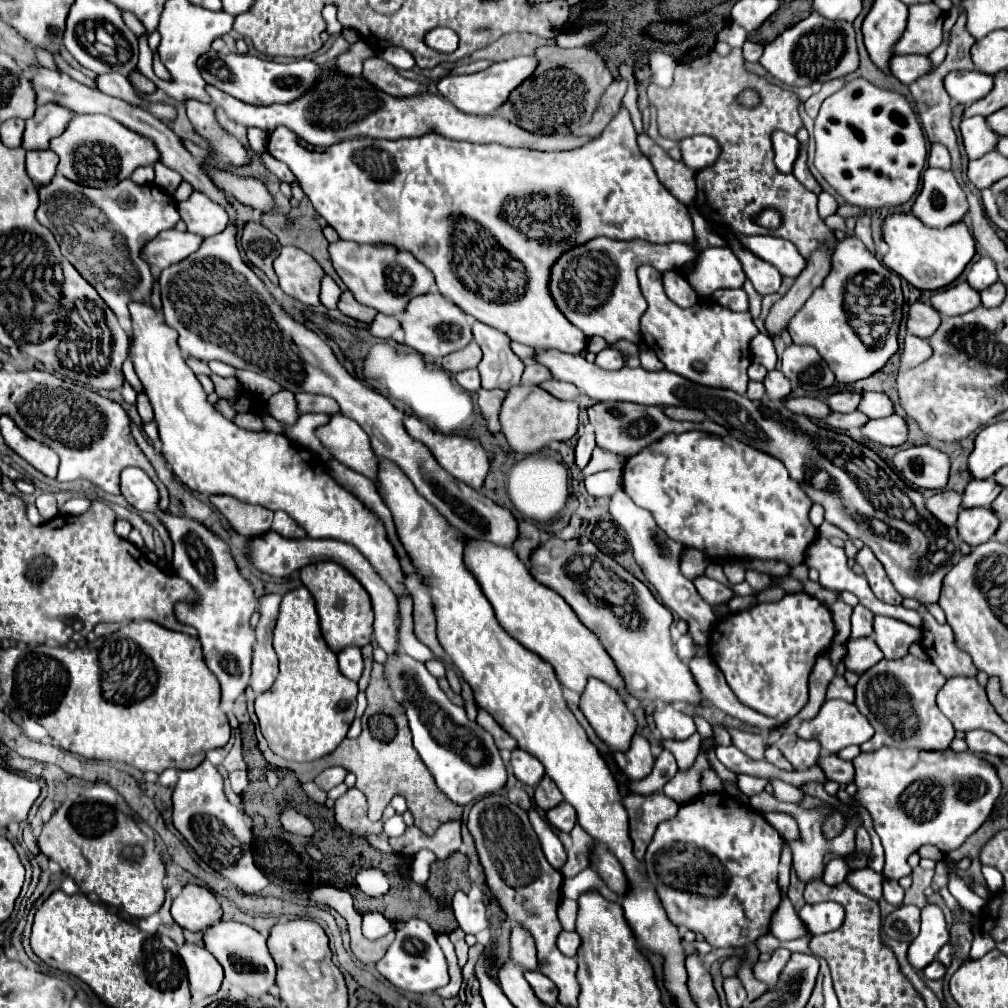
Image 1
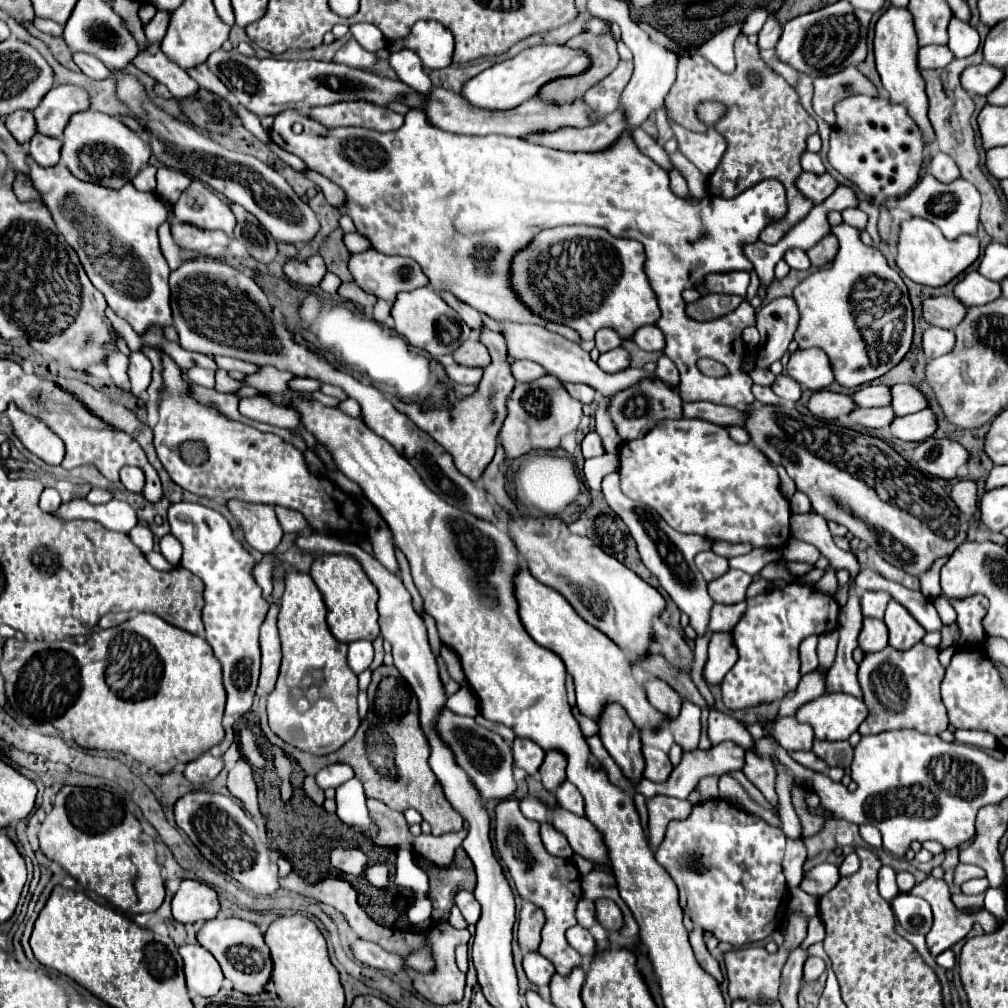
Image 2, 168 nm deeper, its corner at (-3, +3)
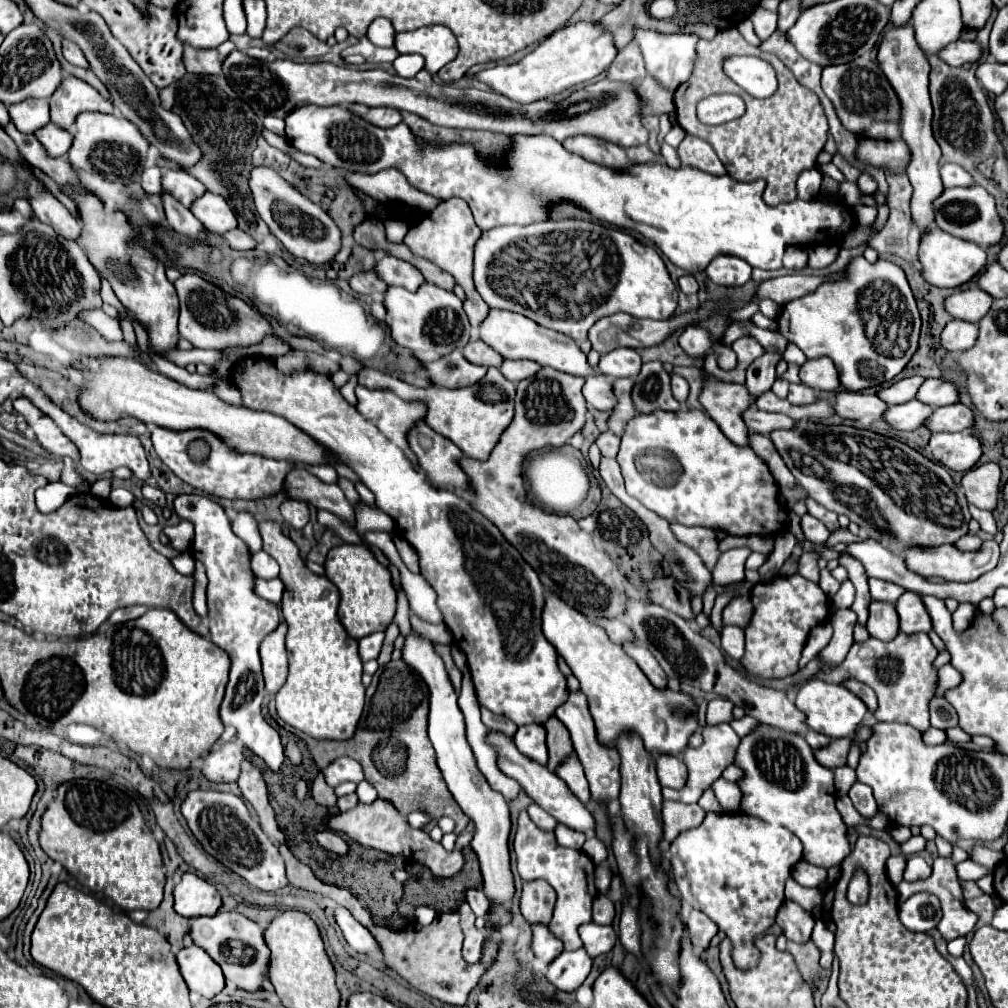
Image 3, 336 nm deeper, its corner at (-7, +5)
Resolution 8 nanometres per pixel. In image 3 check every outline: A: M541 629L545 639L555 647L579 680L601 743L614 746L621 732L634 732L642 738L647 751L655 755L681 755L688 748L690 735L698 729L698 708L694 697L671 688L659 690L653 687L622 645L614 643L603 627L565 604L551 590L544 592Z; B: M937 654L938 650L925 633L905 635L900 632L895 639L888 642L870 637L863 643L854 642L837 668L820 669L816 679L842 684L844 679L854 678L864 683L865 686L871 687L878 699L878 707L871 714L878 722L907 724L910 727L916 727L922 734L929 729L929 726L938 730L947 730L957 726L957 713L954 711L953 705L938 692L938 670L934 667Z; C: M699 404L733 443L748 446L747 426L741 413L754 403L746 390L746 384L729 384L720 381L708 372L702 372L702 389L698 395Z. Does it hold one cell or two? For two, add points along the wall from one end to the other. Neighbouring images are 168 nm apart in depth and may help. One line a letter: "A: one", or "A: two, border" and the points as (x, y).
A: one
B: two, border (938, 694), (928, 702), (930, 725)
C: one

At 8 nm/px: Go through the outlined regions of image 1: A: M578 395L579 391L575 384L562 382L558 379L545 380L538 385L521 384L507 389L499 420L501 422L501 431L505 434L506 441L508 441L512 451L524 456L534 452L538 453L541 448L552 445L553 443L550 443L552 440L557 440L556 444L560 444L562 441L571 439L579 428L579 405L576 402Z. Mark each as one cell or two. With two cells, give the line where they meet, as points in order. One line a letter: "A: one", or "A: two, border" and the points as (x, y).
A: two, border (537, 386), (560, 399), (575, 400)

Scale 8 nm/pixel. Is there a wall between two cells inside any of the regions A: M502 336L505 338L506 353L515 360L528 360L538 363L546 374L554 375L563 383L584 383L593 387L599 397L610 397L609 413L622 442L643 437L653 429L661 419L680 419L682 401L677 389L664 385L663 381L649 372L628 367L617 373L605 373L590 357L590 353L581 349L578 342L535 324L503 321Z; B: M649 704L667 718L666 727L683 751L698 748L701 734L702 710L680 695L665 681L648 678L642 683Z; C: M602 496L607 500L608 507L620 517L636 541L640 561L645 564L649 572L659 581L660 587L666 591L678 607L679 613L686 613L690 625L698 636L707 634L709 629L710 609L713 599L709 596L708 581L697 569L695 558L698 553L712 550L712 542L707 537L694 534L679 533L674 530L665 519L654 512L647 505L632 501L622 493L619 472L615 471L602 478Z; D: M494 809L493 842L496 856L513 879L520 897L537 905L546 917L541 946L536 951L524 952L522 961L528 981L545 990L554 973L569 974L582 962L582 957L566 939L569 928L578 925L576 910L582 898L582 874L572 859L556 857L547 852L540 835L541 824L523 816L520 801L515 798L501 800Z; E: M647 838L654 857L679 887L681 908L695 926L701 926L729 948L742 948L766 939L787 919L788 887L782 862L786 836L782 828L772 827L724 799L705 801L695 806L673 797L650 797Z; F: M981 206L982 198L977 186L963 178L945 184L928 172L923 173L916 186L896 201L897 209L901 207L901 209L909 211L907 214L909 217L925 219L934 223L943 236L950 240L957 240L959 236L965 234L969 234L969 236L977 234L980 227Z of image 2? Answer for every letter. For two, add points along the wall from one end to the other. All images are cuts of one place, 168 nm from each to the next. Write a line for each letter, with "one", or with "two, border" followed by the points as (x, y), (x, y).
A: two, border (650, 375), (642, 377), (633, 384), (616, 392), (610, 398)
B: two, border (682, 699), (678, 713), (667, 720)
C: one
D: two, border (537, 950), (552, 963), (556, 971)
E: two, border (694, 806), (685, 818), (672, 821), (666, 827), (663, 839), (655, 851)
F: one

